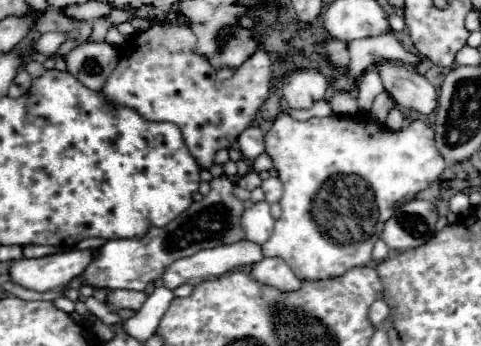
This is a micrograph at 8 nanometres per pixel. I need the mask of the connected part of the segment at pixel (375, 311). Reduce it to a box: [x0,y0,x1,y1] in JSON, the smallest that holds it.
[368,300,390,328]

